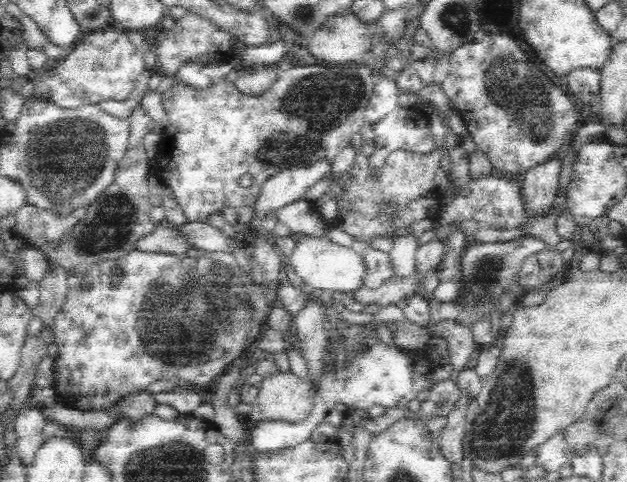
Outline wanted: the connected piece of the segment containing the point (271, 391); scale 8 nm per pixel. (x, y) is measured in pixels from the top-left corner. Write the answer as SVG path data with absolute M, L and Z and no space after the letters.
M292 372L263 379L258 388L259 394L247 417L257 424L263 421L297 424L308 418L314 408L311 387Z

